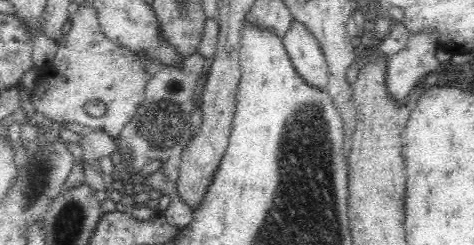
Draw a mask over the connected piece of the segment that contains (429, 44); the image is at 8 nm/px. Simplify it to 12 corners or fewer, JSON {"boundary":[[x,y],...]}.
{"boundary":[[435,30],[411,34],[388,57],[386,88],[401,104],[428,73],[435,58]]}

